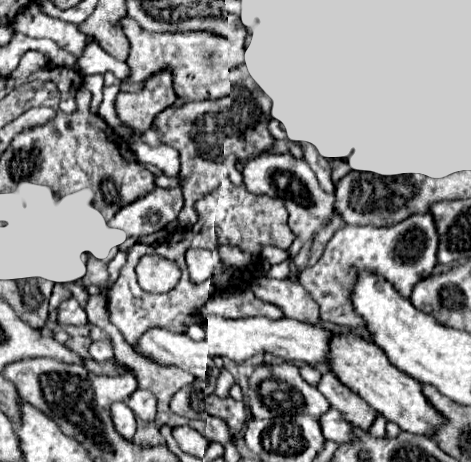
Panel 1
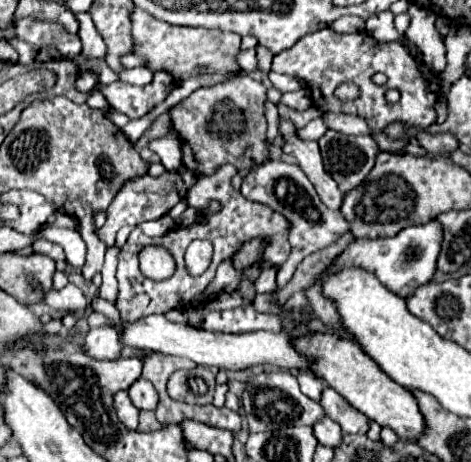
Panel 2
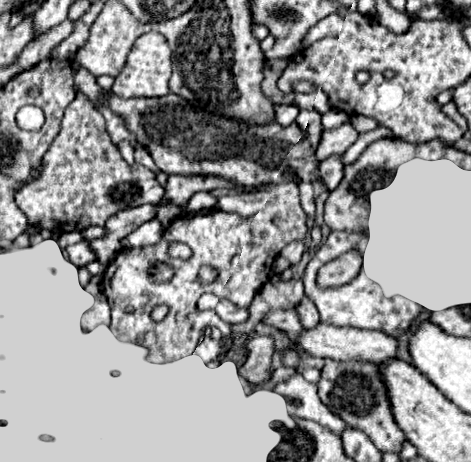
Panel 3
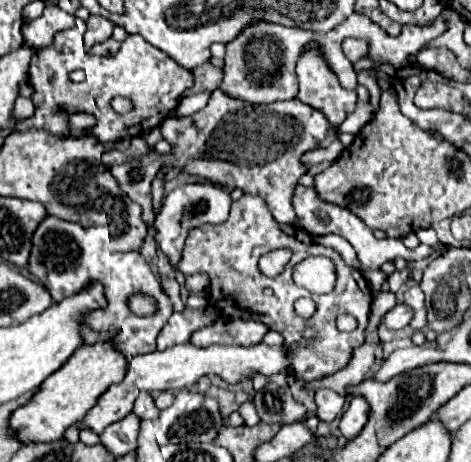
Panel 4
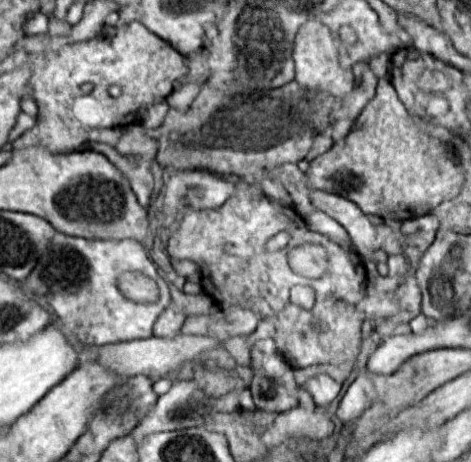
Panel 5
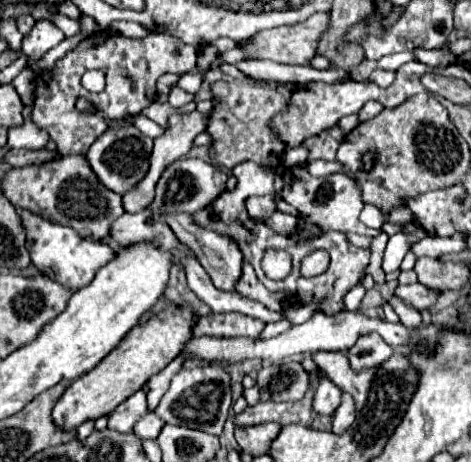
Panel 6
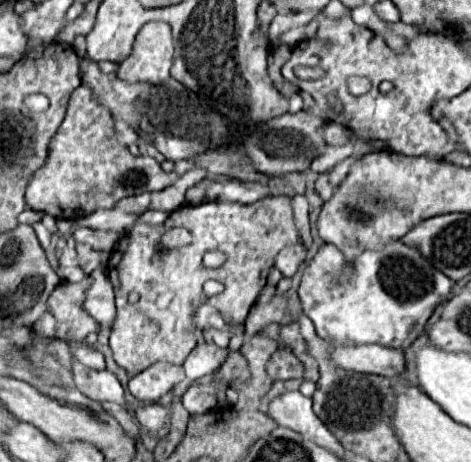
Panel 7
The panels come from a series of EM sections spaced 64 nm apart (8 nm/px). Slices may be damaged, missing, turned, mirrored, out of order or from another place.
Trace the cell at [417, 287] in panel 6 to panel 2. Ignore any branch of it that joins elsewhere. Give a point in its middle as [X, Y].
[70, 299]

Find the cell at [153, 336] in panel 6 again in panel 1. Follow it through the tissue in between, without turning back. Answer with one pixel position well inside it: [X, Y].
[361, 366]

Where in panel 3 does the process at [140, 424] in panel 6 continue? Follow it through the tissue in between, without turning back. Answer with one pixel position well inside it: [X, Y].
[358, 447]

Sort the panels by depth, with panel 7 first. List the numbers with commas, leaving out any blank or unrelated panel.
7, 3, 5, 4, 1, 2, 6

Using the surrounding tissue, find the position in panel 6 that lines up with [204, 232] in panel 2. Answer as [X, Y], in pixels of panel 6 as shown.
[266, 232]

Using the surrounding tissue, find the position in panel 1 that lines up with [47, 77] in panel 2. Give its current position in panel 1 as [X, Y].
[47, 90]

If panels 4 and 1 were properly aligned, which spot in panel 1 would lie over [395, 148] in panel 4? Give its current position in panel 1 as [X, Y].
[79, 147]

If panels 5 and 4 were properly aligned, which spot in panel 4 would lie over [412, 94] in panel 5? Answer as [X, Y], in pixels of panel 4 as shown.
[416, 108]

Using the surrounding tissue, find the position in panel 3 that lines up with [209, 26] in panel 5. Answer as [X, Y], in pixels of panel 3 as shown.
[257, 39]

